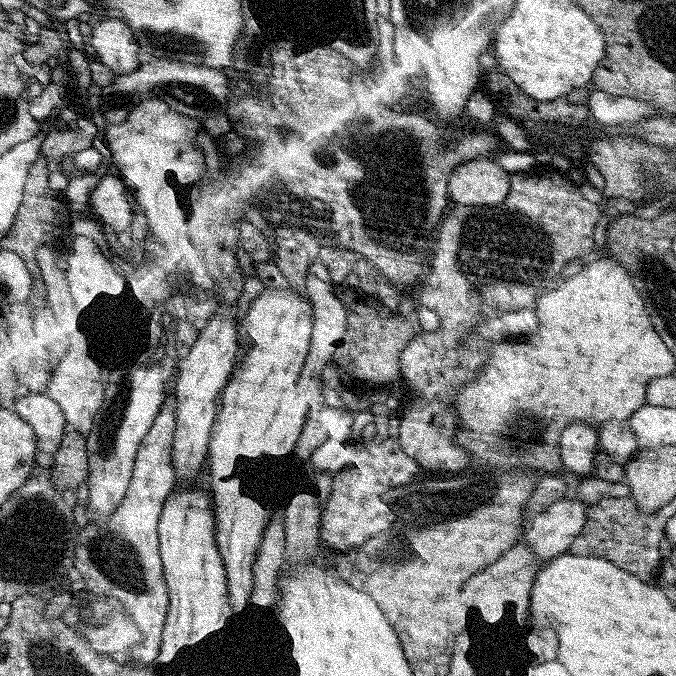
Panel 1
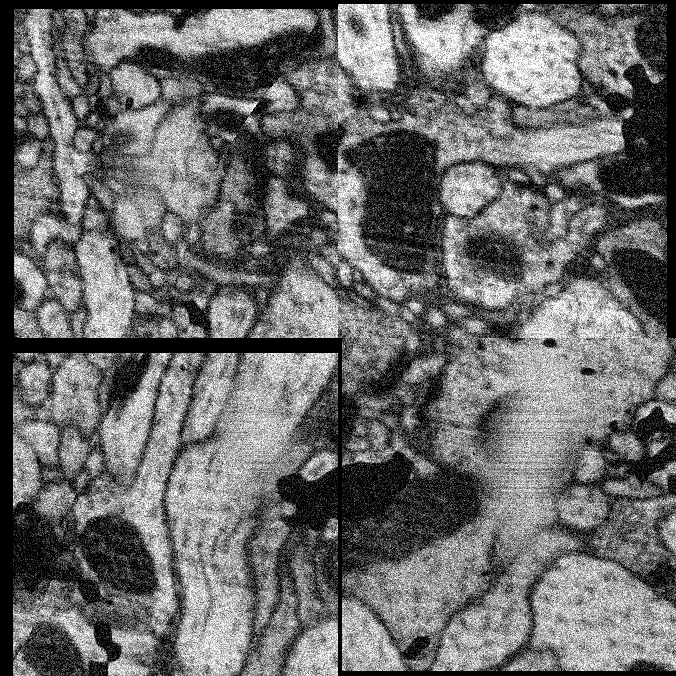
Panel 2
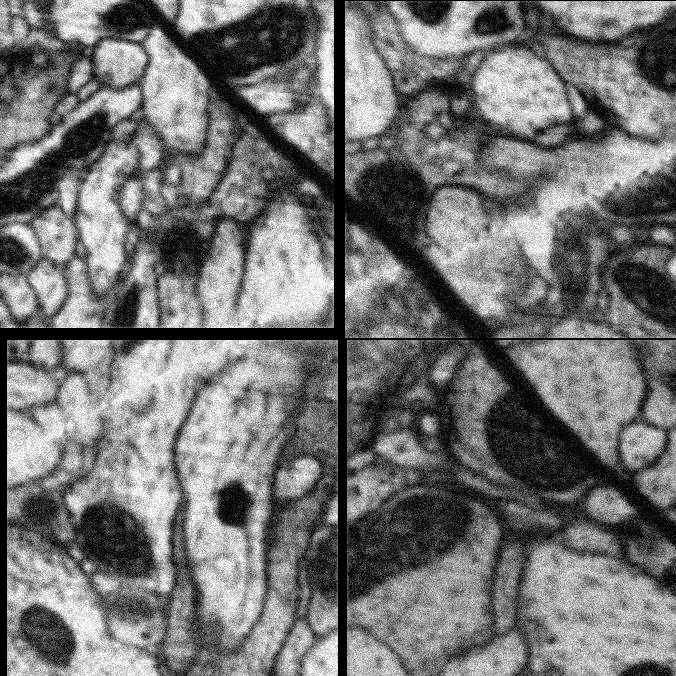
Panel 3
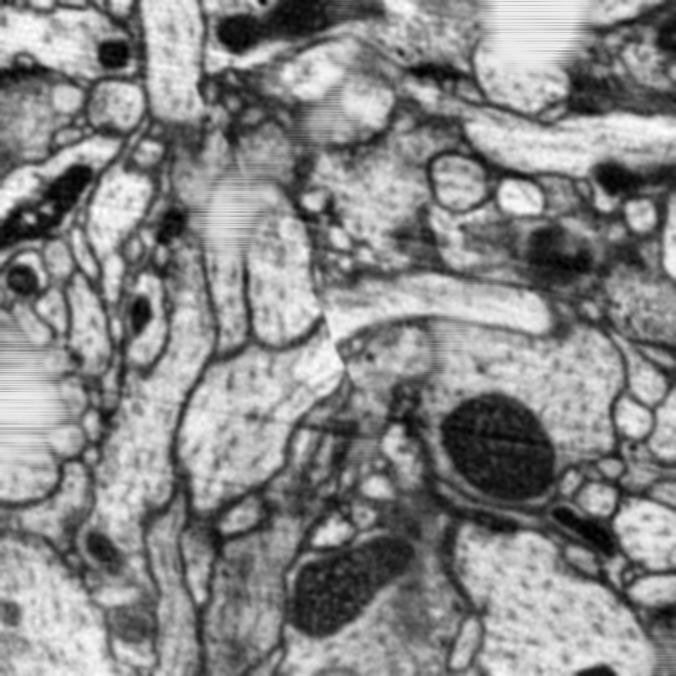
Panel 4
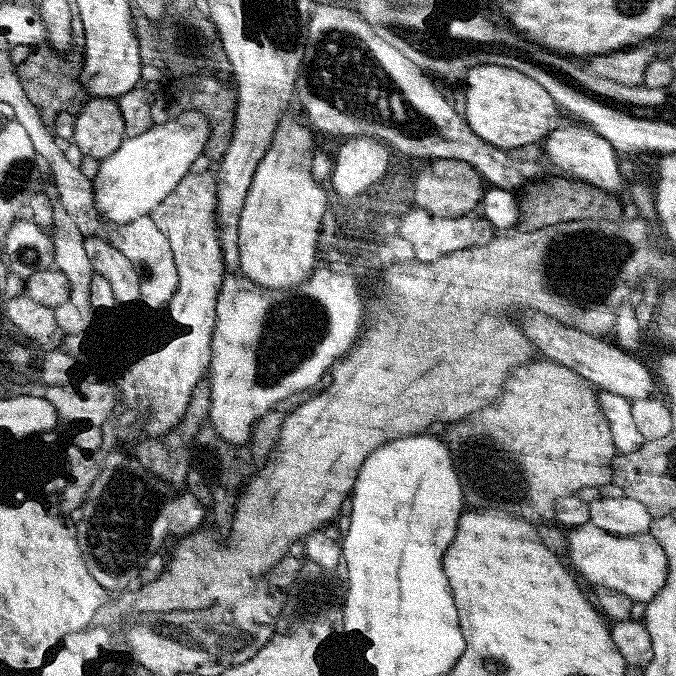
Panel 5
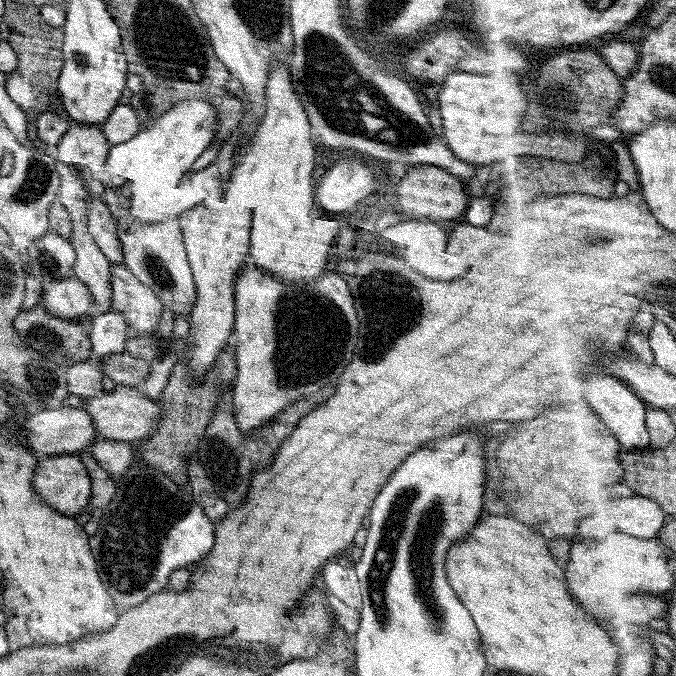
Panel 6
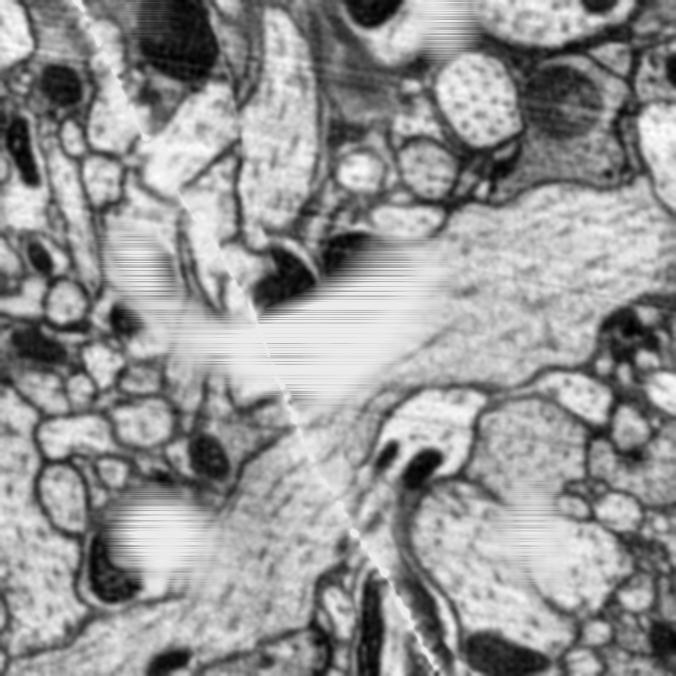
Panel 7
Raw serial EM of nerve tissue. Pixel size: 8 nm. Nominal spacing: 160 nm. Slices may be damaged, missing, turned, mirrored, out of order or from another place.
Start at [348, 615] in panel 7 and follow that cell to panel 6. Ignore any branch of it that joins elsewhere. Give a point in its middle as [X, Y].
[341, 582]

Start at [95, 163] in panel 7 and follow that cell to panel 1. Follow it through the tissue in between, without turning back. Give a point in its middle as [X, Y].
[117, 48]

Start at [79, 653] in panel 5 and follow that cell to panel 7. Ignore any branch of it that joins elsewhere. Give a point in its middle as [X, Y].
[36, 567]

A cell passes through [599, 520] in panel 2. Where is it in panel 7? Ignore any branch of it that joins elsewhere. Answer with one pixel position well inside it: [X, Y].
[617, 511]

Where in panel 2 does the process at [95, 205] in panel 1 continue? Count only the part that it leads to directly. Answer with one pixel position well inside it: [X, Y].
[127, 221]

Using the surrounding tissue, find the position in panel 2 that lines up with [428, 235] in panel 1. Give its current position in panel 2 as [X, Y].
[424, 242]

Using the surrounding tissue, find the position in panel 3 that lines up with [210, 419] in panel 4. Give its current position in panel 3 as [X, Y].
[225, 397]

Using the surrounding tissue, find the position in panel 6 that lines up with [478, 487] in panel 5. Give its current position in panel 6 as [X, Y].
[494, 500]

